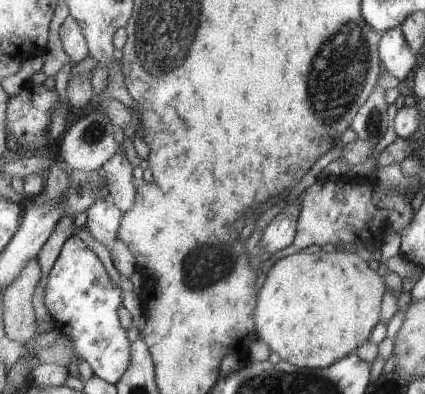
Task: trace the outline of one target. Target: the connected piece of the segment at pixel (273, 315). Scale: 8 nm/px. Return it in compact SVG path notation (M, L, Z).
M333 249L301 250L286 258L281 258L270 267L266 280L261 287L263 289L261 289L261 293L258 295L258 309L256 310L256 327L258 329L259 339L265 341L272 351L279 353L281 359L291 362L293 365L311 369L331 367L334 363L337 363L349 354L355 354L355 351L361 345L365 345L369 341L373 329L377 327L379 321L382 321L382 303L384 302L387 291L382 270L373 271L369 267L369 263L363 260L357 252Z

